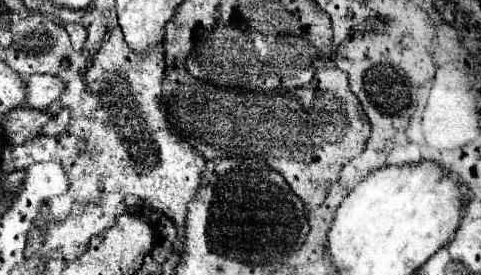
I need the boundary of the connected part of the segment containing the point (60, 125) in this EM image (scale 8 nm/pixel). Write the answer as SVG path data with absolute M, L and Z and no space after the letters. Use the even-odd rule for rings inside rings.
M63 108L57 116L53 116L53 120L51 120L49 124L45 124L45 128L41 130L41 134L45 134L45 136L61 134L61 132L65 132L67 124L69 124L69 110L67 110L67 108Z

